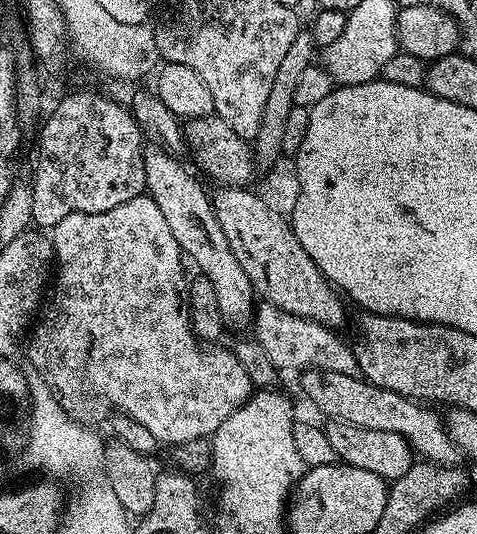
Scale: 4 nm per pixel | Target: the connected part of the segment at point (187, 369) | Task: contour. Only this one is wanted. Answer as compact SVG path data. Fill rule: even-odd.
M141 193L133 200L125 200L125 204L117 204L117 208L109 208L109 212L77 212L65 216L49 234L49 241L53 251L53 286L55 282L55 295L46 303L47 318L34 323L30 331L31 343L27 346L27 358L31 361L34 373L42 378L52 390L55 397L63 403L64 410L74 411L75 401L78 398L87 398L92 394L95 398L104 398L113 409L119 410L120 415L137 420L137 424L145 424L149 432L153 432L156 443L176 442L182 444L187 441L197 441L198 438L206 438L215 433L217 428L237 408L246 404L247 399L253 393L253 387L249 380L249 372L241 368L241 360L230 349L215 350L219 348L204 348L191 333L191 324L185 313L185 278L183 282L183 261L185 255L180 250L177 240L173 240L173 232L169 232L169 224L165 216L161 216L161 208L146 193Z

